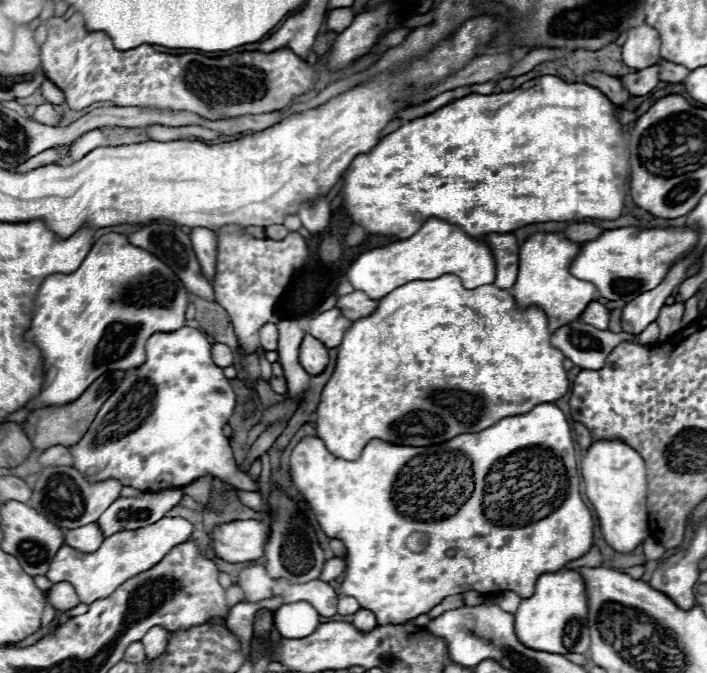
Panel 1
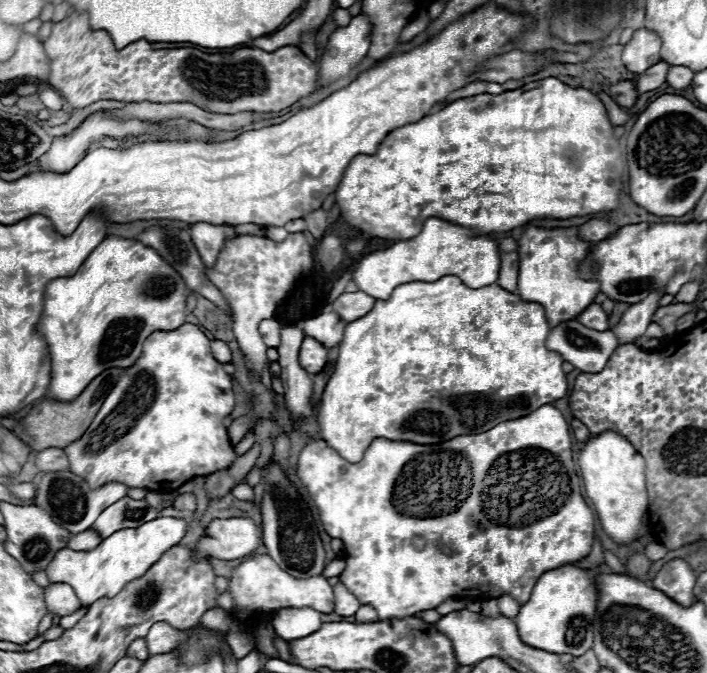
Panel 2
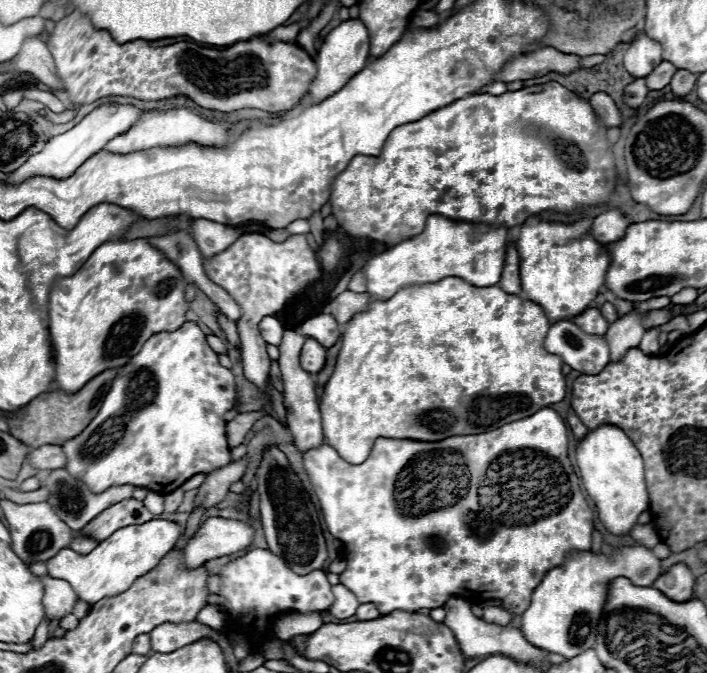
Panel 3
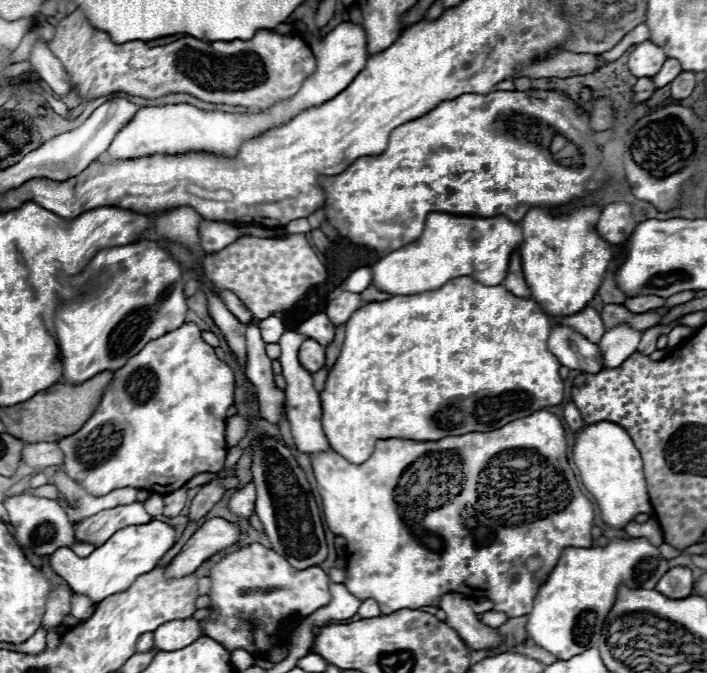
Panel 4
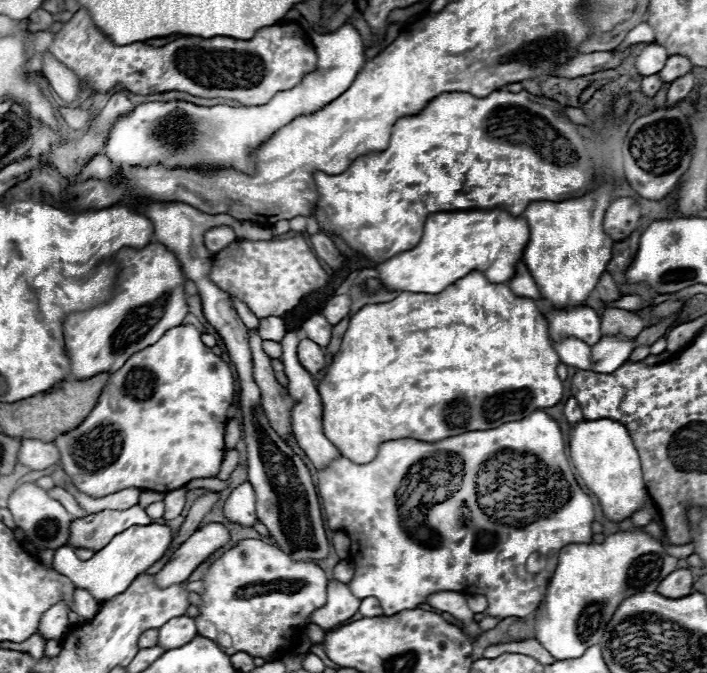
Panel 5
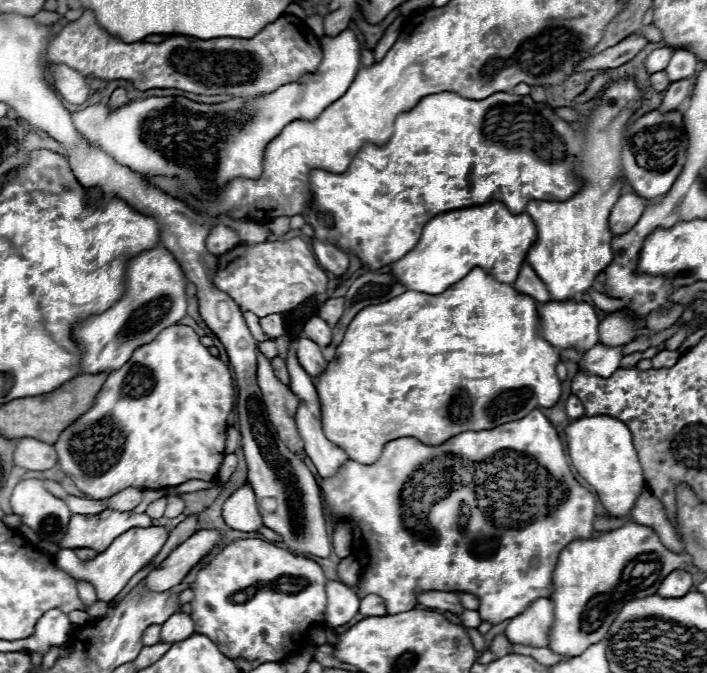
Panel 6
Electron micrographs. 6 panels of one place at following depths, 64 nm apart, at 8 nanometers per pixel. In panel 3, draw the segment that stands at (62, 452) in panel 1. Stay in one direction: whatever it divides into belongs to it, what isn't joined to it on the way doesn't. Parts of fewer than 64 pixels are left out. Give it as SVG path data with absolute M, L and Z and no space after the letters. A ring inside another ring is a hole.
M44 444L28 452L28 462L38 470L58 470L66 466L66 456L60 446Z

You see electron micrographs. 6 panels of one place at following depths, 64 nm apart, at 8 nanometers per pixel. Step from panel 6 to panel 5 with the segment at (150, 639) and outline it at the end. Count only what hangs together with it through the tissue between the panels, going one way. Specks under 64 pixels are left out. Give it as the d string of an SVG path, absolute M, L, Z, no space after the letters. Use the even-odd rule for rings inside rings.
M150 628L140 636L140 648L152 648L158 644L158 628Z

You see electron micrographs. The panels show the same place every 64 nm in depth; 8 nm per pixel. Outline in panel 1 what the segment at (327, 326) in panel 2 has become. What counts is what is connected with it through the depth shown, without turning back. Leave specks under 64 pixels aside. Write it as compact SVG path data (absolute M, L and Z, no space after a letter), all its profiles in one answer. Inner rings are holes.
M332 308L332 310L326 310L326 312L310 318L306 332L310 336L322 340L322 344L326 344L326 348L336 348L336 346L340 346L342 336L350 324L352 322L346 320L338 308Z

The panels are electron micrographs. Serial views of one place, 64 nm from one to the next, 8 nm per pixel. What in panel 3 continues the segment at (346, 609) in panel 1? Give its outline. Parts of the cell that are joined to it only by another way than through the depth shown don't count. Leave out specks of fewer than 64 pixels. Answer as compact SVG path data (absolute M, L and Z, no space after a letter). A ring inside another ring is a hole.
M342 584L332 586L332 592L334 592L336 600L324 612L326 614L332 614L334 618L350 618L350 616L354 616L356 610L358 610L358 606L360 606L360 602L356 600L356 596L346 586L342 586Z

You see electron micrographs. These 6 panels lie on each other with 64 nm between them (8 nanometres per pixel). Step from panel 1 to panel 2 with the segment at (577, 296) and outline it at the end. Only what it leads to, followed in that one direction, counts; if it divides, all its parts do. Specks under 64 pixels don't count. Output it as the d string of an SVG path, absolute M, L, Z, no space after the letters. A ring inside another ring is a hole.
M528 226L518 240L520 252L520 276L516 294L524 302L542 304L546 318L554 328L560 322L574 320L584 312L600 292L600 282L596 278L580 278L580 264L588 258L592 242L578 238L578 228L540 228Z

